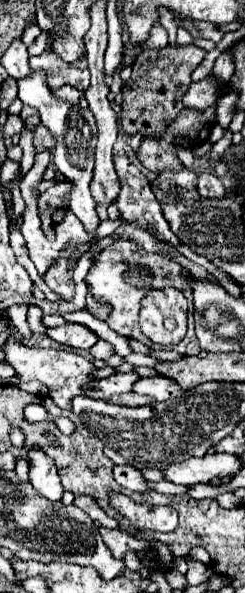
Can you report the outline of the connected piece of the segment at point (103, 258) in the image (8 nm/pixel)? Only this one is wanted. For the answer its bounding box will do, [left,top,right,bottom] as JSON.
[85,240,199,356]

